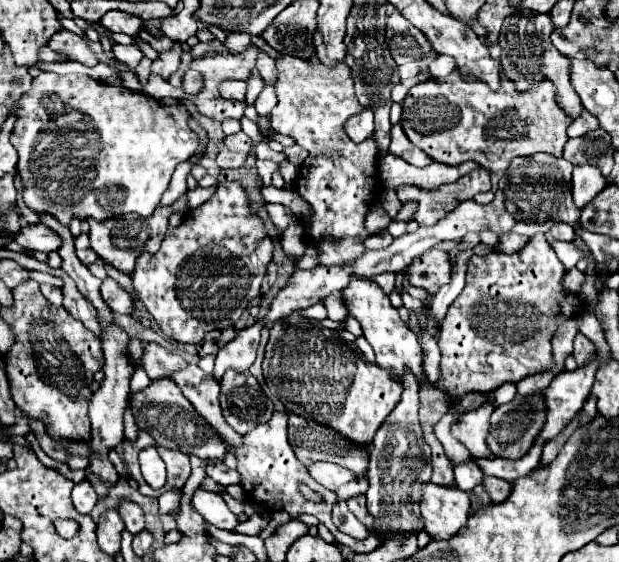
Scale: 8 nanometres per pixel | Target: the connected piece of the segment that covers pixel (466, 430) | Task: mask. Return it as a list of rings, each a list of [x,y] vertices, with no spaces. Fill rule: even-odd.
[[[492,392],[482,394],[484,402],[474,408],[474,410],[462,410],[460,412],[460,400],[446,396],[448,412],[456,410],[454,422],[450,426],[450,432],[456,440],[460,440],[472,458],[492,458],[492,450],[488,450],[486,436],[490,430],[490,416],[494,412],[494,402],[492,402]]]

